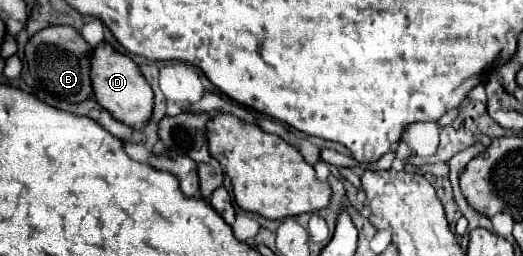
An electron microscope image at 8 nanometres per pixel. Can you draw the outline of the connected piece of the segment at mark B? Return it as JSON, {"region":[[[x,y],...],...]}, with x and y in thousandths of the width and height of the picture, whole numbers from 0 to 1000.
{"region":[[[101,98],[67,129],[48,184],[48,238],[71,340],[105,379],[113,402],[155,402],[174,379],[178,340],[170,309],[174,184],[163,168],[155,129],[128,98]]]}

